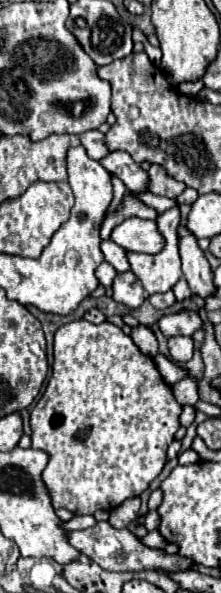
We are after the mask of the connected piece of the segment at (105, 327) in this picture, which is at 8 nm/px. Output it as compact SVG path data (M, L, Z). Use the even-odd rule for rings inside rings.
M88 320L60 326L54 334L52 376L30 414L32 448L50 454L42 476L54 508L66 508L80 516L94 514L96 510L112 510L124 500L140 496L166 464L166 450L180 428L180 412L182 406L162 380L154 360L142 354L118 326L110 322L92 324Z

